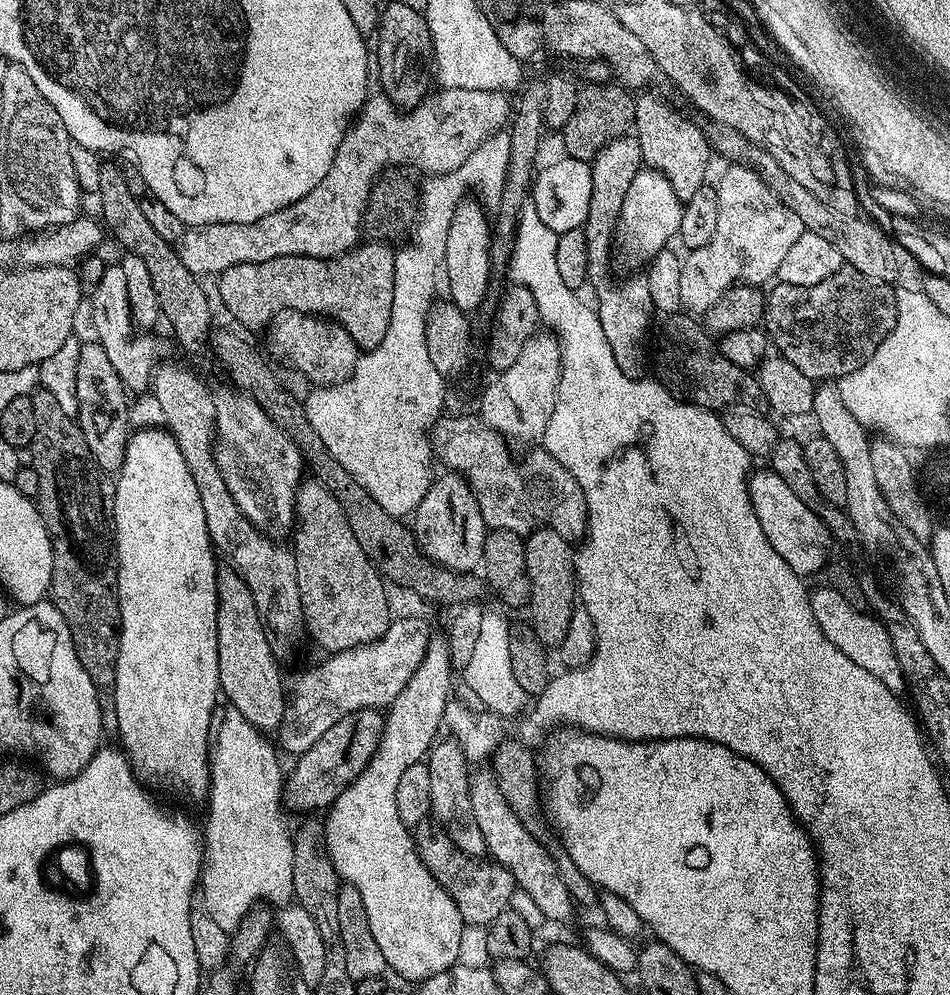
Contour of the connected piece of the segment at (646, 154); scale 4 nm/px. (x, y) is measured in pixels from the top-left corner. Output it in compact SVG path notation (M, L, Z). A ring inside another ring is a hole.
M652 90L637 95L635 102L634 135L640 147L641 161L647 167L660 172L662 178L666 178L666 182L670 182L680 201L694 198L696 191L709 179L710 145L704 136L703 127L699 123L687 120L674 105L667 104L660 96L655 96Z

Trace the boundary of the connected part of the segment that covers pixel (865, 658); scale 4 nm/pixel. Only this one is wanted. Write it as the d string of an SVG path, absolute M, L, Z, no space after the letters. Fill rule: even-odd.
M830 586L815 590L810 594L811 609L814 610L815 621L828 641L833 642L836 649L841 650L846 658L857 663L867 673L878 677L888 689L900 692L905 689L904 674L898 666L894 652L893 640L888 628L879 617L872 617L863 609L852 608L846 598L842 597Z

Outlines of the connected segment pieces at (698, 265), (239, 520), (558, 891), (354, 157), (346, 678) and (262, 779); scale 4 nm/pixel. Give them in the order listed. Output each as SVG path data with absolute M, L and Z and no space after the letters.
M733 163L720 176L720 184L715 185L718 198L718 230L714 230L714 238L701 248L691 249L683 257L680 269L682 270L682 305L689 313L703 314L726 290L730 290L736 284L751 284L764 286L764 283L775 277L778 266L786 259L786 254L794 242L805 232L802 218L794 214L786 205L777 198L770 186L746 164Z
M161 363L157 367L150 385L150 392L156 395L156 404L160 407L160 416L164 419L163 427L172 433L174 442L186 462L186 470L194 478L194 486L198 486L198 498L202 498L202 514L206 514L206 530L208 537L212 539L212 547L221 557L226 559L227 567L230 567L240 575L250 586L250 594L254 594L254 602L258 606L258 614L264 623L264 629L268 635L268 641L272 652L278 658L288 656L296 648L305 629L304 611L300 605L298 594L298 578L296 577L296 558L291 551L284 549L283 543L271 540L260 532L242 514L240 507L234 502L222 474L218 470L218 462L214 451L216 439L216 400L213 389L208 389L194 373L180 364Z
M492 770L472 776L470 806L474 806L474 819L482 830L482 838L486 838L487 855L516 879L519 891L530 894L530 898L537 903L538 910L542 910L544 920L550 922L570 919L574 903L565 885L558 878L553 853L522 826L518 815L514 814L509 803L503 798Z
M440 88L433 91L431 95L420 101L417 108L411 110L401 110L392 104L390 98L383 94L369 95L356 113L351 124L348 125L348 133L342 138L342 142L338 146L338 154L334 154L334 162L330 162L330 171L327 172L326 178L322 178L322 182L318 182L318 186L314 186L314 190L310 190L310 194L306 194L302 198L298 198L298 202L293 204L285 204L282 210L277 212L268 212L266 218L262 218L258 222L250 222L249 224L201 224L199 226L185 227L182 238L178 241L178 259L182 262L182 266L186 266L186 270L190 270L198 278L204 276L219 277L221 272L230 270L230 266L238 266L246 262L266 262L270 258L282 258L283 256L309 256L310 258L318 258L319 260L335 260L344 252L351 252L356 247L362 236L362 225L364 223L364 211L366 210L366 202L370 198L370 190L376 177L381 175L391 164L409 164L412 168L424 172L428 176L448 176L454 170L458 170L463 164L471 158L475 152L481 151L483 140L488 140L500 127L509 123L510 117L514 111L510 100L507 100L505 93L500 90L490 88Z
M404 616L401 620L400 617L393 619L386 634L379 636L373 644L363 644L357 648L325 655L321 664L316 664L309 672L302 673L293 688L291 685L286 696L284 717L278 729L281 744L279 747L284 747L286 751L292 752L291 754L305 752L310 750L310 746L314 746L314 742L318 742L318 738L322 738L322 734L326 734L326 730L330 730L330 726L334 726L334 722L338 722L338 718L346 718L346 714L354 714L354 710L363 708L387 709L388 705L394 702L394 698L402 694L402 686L410 682L410 674L418 670L428 649L429 639L430 631L428 632L427 626L418 617Z
M228 706L225 709L222 724L217 725L214 734L209 763L209 813L202 830L204 867L200 880L200 906L221 930L231 934L260 899L270 900L275 906L283 906L293 899L295 829L282 809L284 772L278 764L277 749L270 746L269 739L252 723L245 722L236 708Z

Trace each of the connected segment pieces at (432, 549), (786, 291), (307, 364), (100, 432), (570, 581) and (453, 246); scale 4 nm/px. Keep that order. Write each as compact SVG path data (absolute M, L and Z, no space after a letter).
M451 470L444 474L433 479L418 502L410 527L420 544L420 551L432 560L433 565L446 569L449 564L464 564L464 573L471 573L483 561L484 539L490 529L483 522L478 498L464 476Z
M848 265L840 267L817 285L795 286L778 282L773 286L765 299L764 326L769 339L779 355L794 363L814 382L836 382L860 369L897 325L897 291L891 285L866 278Z
M284 310L272 320L268 334L271 350L284 356L313 385L349 381L356 373L360 349L341 324L329 324L325 317L305 312Z
M98 342L81 343L78 354L78 410L74 417L86 438L86 446L100 469L109 474L119 473L130 429L128 429L128 399L130 393L116 376L106 350Z
M547 526L533 527L532 533L527 533L524 541L526 550L526 574L530 574L530 598L526 605L526 622L538 634L538 638L546 646L558 646L562 638L566 638L566 630L570 630L572 611L578 607L578 589L576 586L576 557L569 537L558 534Z
M465 198L452 212L450 230L446 234L442 276L448 279L447 299L457 304L463 312L472 314L484 300L488 292L488 279L492 276L492 260L488 257L493 235L490 233L490 220L471 198Z

